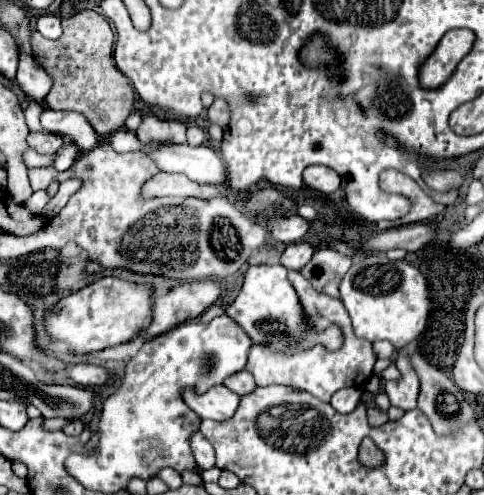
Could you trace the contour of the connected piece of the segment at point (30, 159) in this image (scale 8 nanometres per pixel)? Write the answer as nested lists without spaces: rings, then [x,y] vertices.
[[[27,148],[23,154],[25,154],[25,156],[23,156],[23,158],[25,158],[23,162],[25,162],[27,168],[33,168],[33,166],[49,166],[51,160],[53,160],[53,156],[41,156],[41,154],[35,152],[33,148]]]

